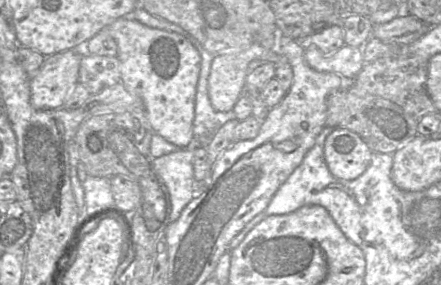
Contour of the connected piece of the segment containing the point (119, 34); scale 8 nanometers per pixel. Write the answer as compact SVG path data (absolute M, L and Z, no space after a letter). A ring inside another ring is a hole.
M119 18L104 27L118 47L120 82L141 98L154 134L162 136L180 149L193 142L195 99L201 56L184 36L148 27L132 18Z

